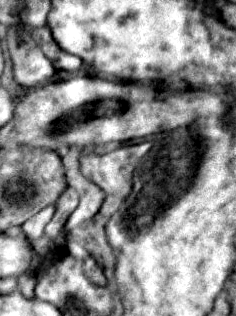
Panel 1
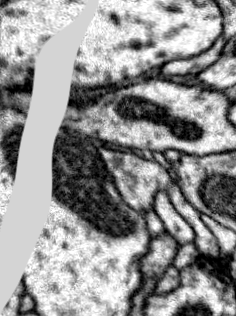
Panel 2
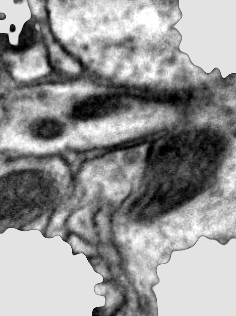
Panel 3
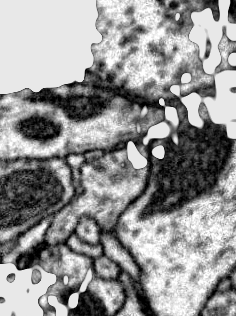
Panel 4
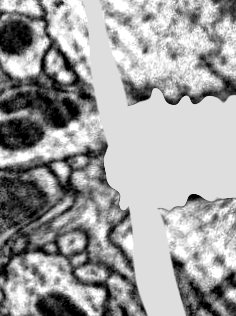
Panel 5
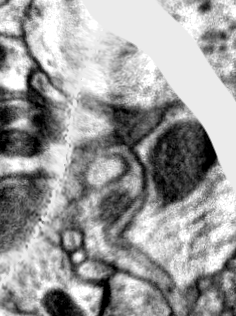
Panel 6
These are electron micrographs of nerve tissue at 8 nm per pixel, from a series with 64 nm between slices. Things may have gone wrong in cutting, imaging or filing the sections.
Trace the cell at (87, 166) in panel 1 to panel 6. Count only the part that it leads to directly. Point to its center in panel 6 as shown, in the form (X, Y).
(104, 213)

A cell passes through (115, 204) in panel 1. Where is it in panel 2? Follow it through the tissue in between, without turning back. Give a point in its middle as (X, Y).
(154, 225)

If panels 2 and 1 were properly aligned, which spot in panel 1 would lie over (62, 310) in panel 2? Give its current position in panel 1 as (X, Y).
(188, 305)

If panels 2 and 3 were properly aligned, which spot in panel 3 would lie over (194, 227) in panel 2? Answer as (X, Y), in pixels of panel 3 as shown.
(62, 219)

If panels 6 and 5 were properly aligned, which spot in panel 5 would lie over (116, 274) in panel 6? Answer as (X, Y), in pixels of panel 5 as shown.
(115, 278)

